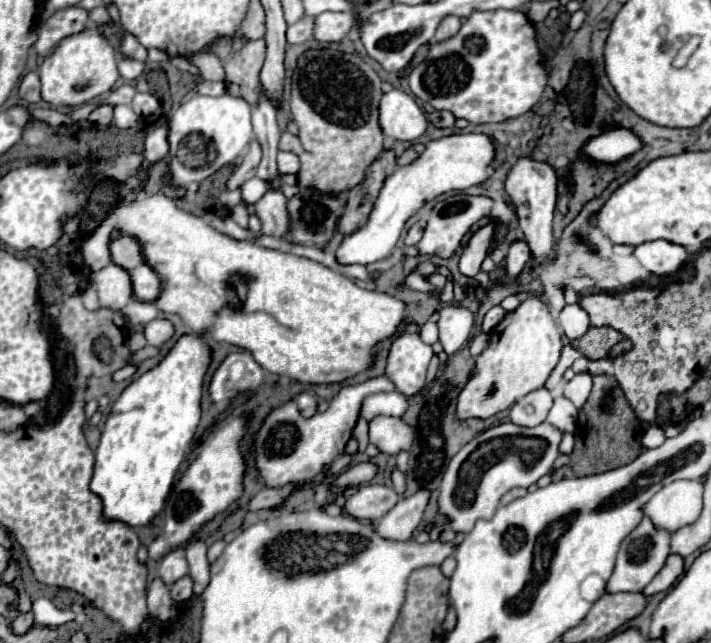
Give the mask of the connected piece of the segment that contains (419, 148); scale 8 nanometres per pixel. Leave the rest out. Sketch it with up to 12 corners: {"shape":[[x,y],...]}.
{"shape":[[413,145],[397,159],[397,165],[407,165],[423,153],[423,145]]}

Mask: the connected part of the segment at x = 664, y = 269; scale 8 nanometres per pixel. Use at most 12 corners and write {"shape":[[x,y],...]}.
{"shape":[[663,239],[641,243],[633,255],[657,275],[689,259],[685,247]]}

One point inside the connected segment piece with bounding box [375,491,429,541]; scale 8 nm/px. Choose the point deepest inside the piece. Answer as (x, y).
(398, 525)

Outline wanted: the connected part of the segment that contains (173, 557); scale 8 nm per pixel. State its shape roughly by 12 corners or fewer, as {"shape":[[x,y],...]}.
{"shape":[[177,547],[159,561],[165,585],[187,575],[185,549]]}

